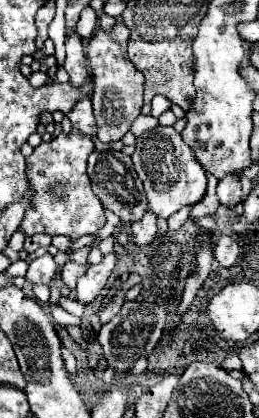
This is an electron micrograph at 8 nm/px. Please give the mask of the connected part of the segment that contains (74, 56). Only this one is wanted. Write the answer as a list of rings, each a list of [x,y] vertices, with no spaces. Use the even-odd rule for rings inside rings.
[[[71,33],[71,37],[65,41],[65,47],[67,47],[67,59],[65,59],[63,67],[69,73],[71,85],[79,89],[89,79],[87,59],[85,59],[85,51],[83,51],[83,45],[81,45],[81,37],[77,33]]]

